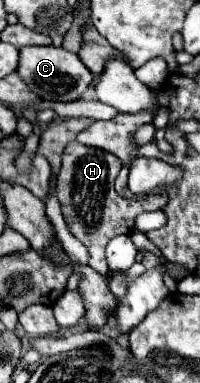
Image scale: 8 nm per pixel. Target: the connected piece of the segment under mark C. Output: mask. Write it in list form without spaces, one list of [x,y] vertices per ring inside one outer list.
[[[53,45],[21,49],[17,73],[29,85],[29,89],[33,89],[41,99],[47,99],[47,101],[75,101],[83,95],[83,91],[93,81],[93,75],[75,53]]]

